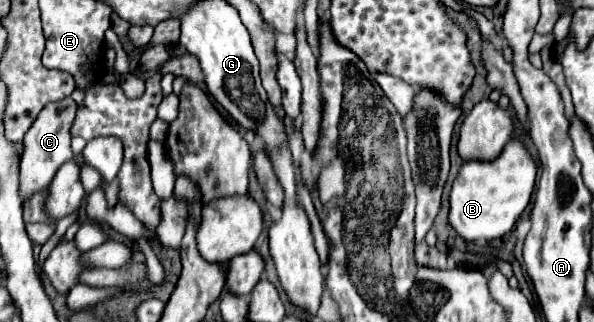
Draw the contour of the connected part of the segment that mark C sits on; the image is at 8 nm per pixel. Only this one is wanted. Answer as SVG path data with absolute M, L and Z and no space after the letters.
M64 98L58 102L50 102L44 106L44 110L38 114L34 124L24 136L24 150L20 156L20 198L22 202L28 202L34 194L44 192L50 182L54 180L58 168L70 160L74 160L72 148L70 148L70 126L72 118L78 110L78 104L72 98Z

